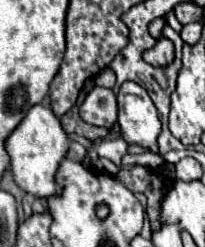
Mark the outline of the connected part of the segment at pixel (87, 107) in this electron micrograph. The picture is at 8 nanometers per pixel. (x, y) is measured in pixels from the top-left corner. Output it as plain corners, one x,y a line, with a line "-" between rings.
94,87
80,105
80,117
90,125
112,129
118,117
114,91
104,87

